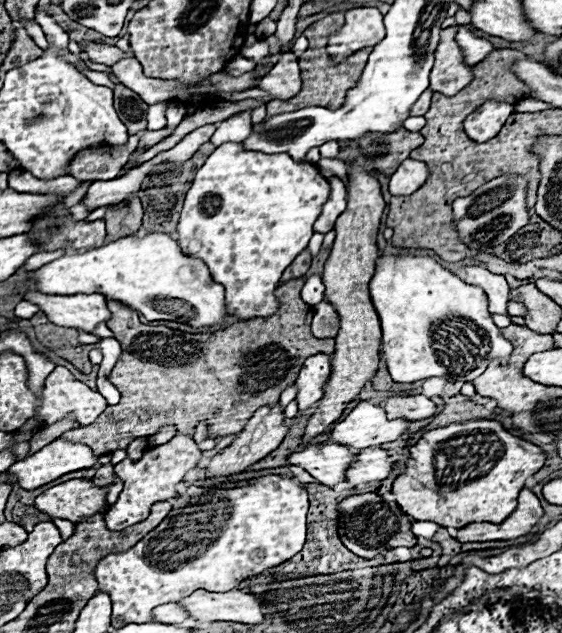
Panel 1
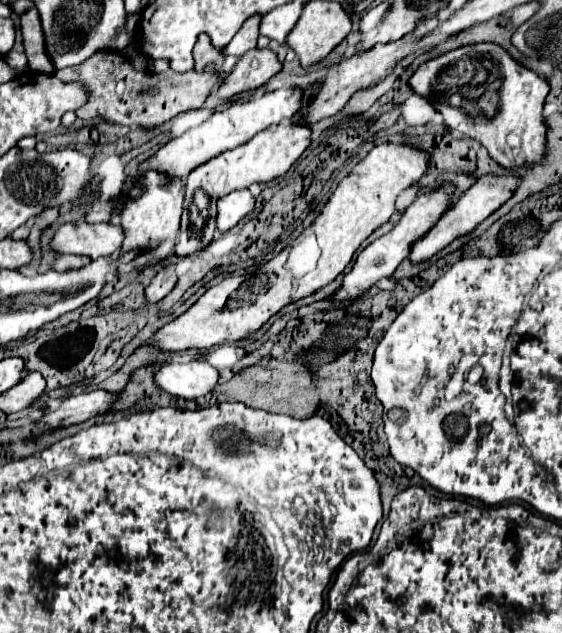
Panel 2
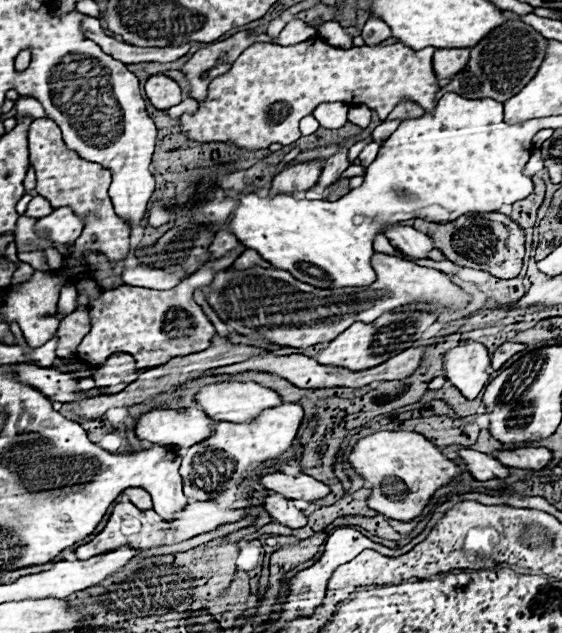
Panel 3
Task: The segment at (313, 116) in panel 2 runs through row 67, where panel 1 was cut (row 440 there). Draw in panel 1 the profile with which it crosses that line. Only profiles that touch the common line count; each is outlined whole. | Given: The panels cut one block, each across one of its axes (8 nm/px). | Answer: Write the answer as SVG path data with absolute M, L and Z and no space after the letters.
M360 402L344 420L336 422L332 426L332 442L344 444L344 446L352 446L354 450L362 450L362 448L372 448L372 446L382 446L386 442L394 442L398 440L410 426L410 420L406 418L386 418L386 412L370 402Z

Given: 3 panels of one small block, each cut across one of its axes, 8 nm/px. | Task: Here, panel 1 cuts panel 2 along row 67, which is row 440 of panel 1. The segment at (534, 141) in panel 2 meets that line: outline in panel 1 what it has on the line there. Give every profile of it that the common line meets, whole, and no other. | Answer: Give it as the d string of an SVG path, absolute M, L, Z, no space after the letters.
M470 420L464 424L450 424L426 432L426 436L410 448L410 460L402 474L394 480L392 492L398 506L414 520L436 522L444 528L462 528L470 522L504 522L518 506L516 498L524 488L526 478L534 476L544 466L542 450L518 436L512 436L496 420Z

